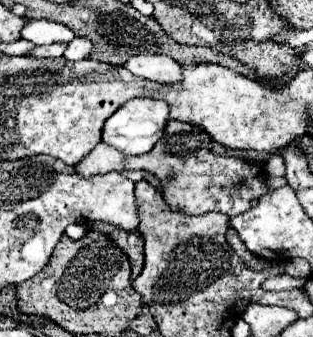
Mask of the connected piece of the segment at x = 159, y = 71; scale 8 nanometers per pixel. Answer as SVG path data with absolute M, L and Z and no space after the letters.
M136 55L124 67L134 75L154 83L182 81L182 67L168 55Z

